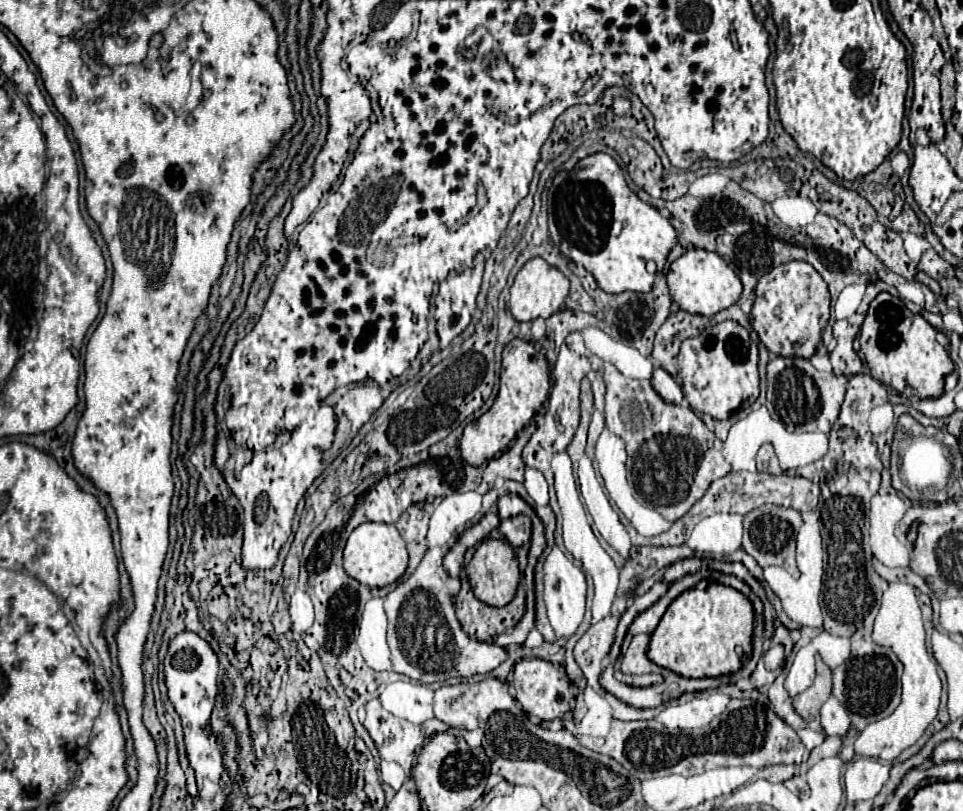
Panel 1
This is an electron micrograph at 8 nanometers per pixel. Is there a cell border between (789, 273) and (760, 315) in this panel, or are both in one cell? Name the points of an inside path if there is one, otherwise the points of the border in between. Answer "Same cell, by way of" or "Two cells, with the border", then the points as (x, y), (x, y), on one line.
Same cell, by way of (766, 308), (759, 314)

